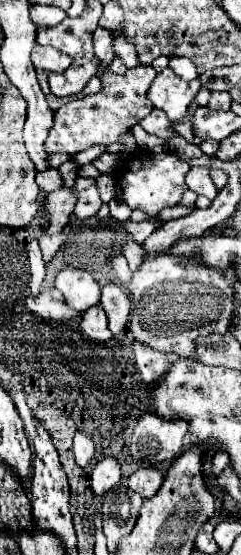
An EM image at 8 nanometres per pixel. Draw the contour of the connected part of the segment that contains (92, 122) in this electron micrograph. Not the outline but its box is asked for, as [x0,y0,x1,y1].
[45,65,157,155]

